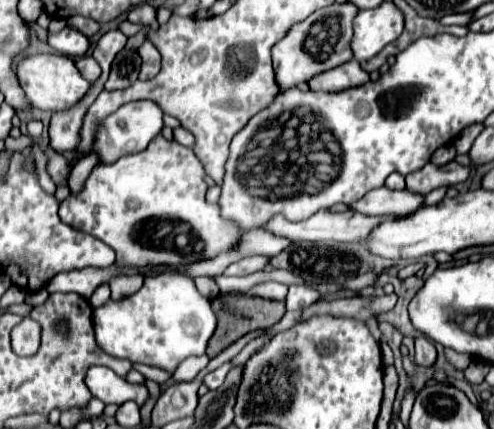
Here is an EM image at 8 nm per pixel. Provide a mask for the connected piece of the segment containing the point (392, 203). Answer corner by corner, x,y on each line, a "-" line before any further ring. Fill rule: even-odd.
386,186
370,190
364,198
360,198
356,204
350,204
350,210
362,212
366,216
380,216
380,214
408,214
416,212
422,206
424,196
412,194
408,190
390,190

